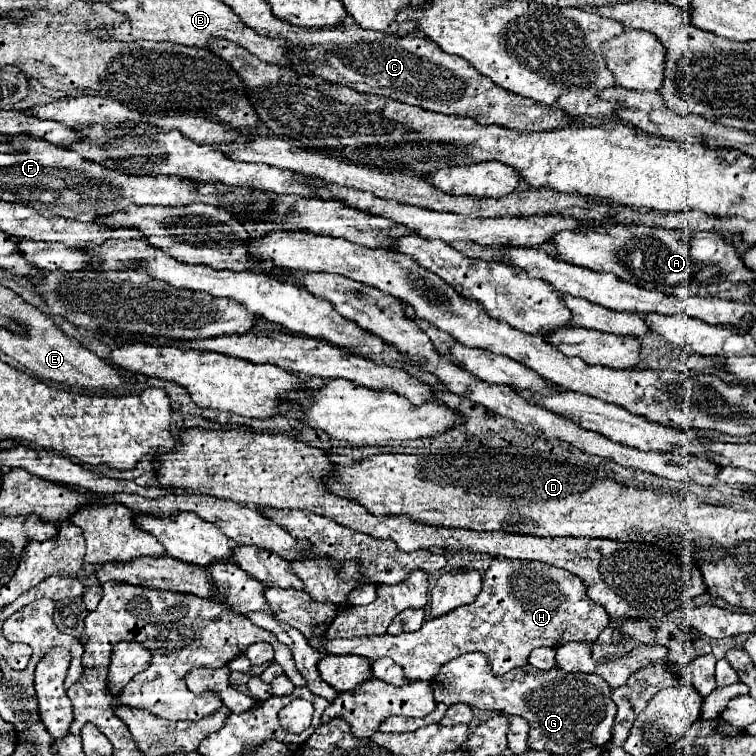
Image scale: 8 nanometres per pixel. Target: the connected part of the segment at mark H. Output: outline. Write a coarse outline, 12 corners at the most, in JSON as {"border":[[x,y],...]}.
{"border":[[494,558],[472,604],[398,636],[322,640],[432,680],[466,652],[496,676],[534,648],[596,640],[582,580]]}

